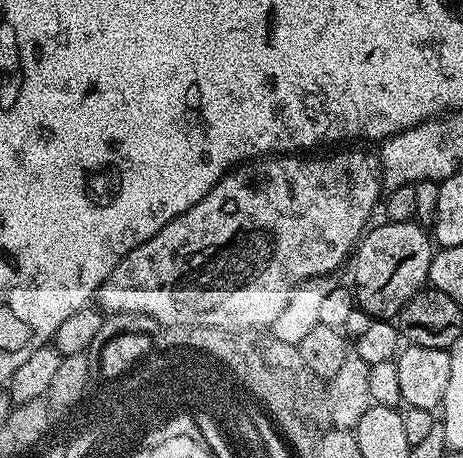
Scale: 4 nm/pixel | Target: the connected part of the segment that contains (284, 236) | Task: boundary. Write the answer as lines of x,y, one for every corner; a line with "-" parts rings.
342,150
335,158
310,157
314,156
259,156
235,166
204,200
164,224
156,236
123,256
98,289
97,305
107,315
147,314
163,328
176,325
219,325
238,330
269,328
276,316
288,308
294,291
303,282
333,275
333,270
353,255
384,194
377,153

